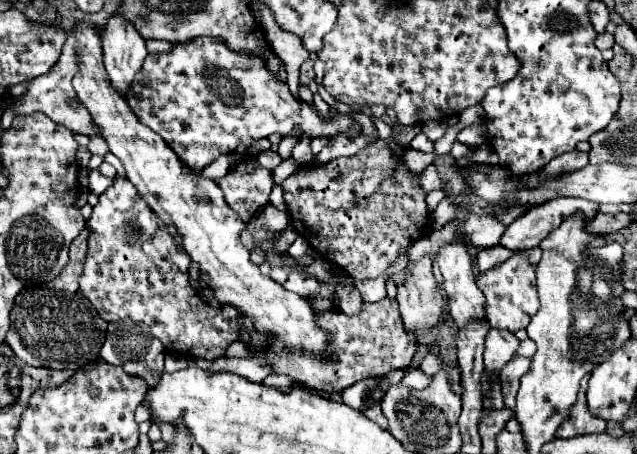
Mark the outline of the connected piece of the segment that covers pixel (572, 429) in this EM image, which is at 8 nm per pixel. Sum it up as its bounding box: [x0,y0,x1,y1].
[556,378,604,438]

